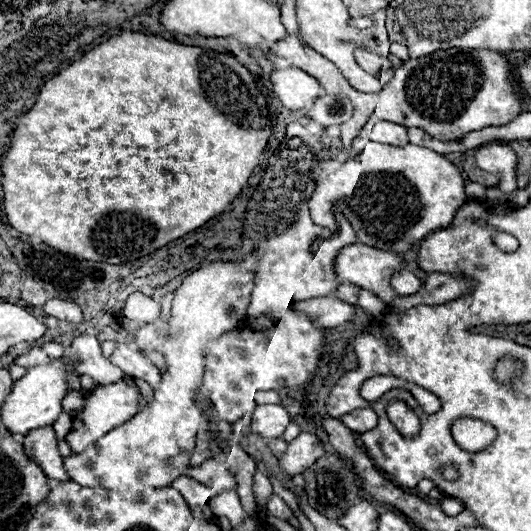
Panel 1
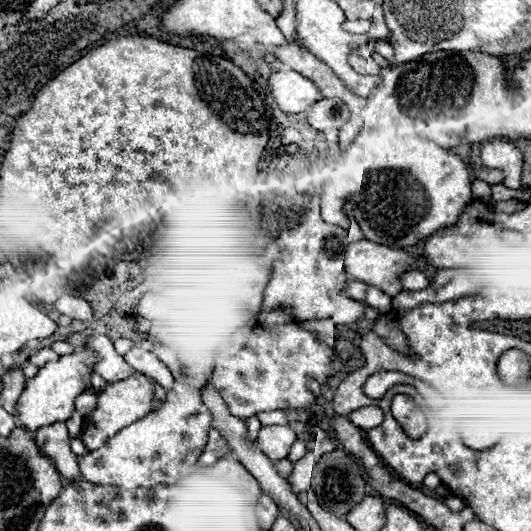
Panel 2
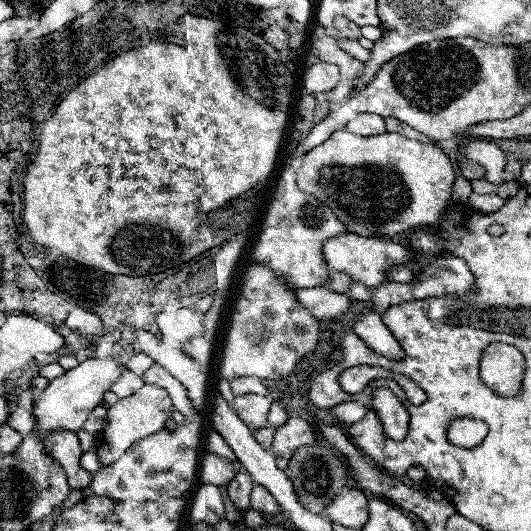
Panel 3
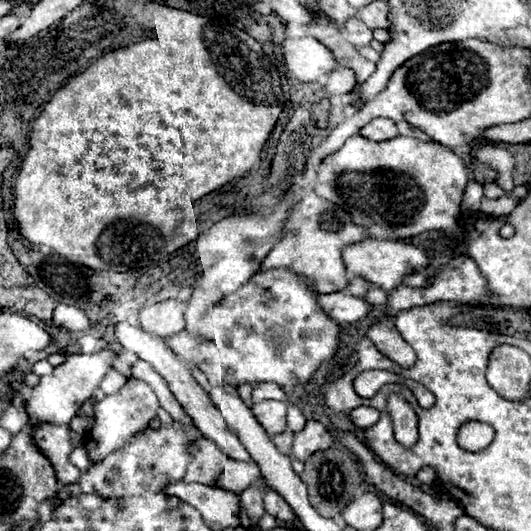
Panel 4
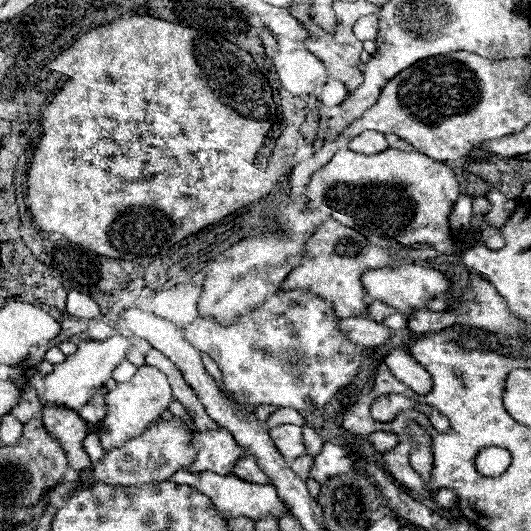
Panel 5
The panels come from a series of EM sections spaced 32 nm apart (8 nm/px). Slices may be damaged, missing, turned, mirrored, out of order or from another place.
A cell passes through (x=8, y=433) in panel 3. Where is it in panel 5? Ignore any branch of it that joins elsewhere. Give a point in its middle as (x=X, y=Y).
(x=10, y=433)

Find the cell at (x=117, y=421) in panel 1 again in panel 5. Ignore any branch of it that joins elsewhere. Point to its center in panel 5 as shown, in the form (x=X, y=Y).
(x=133, y=407)

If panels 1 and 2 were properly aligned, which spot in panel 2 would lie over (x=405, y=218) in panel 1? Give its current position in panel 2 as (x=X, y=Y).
(x=409, y=214)

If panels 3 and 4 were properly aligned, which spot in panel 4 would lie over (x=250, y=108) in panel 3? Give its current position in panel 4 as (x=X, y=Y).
(x=233, y=103)

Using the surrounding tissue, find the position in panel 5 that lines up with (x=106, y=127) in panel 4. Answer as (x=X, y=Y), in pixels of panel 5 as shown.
(x=117, y=115)

